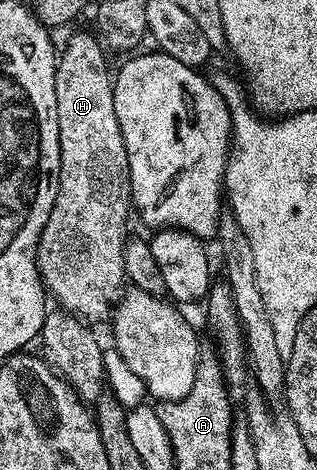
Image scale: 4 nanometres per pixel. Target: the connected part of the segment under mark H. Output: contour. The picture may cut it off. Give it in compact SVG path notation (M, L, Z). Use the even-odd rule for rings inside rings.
M74 35L68 46L58 55L55 64L57 88L57 128L61 144L59 187L53 212L39 237L39 277L50 297L60 302L62 309L72 316L91 318L94 314L112 313L124 293L125 244L129 237L127 213L133 210L131 200L131 173L121 124L113 112L112 67L107 67L100 43L87 36Z

